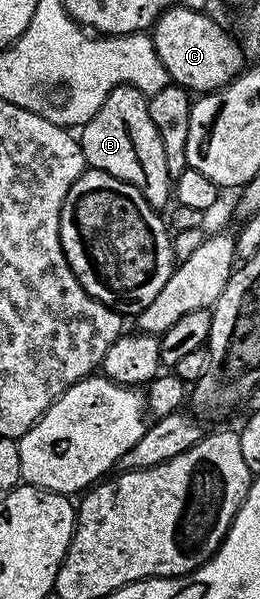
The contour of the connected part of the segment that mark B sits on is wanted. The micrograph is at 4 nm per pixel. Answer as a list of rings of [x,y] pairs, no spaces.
[[[131,85],[115,88],[115,92],[103,100],[103,108],[91,116],[87,125],[80,127],[79,141],[85,161],[92,169],[124,178],[131,185],[141,180],[137,178],[157,178],[157,198],[152,199],[154,209],[164,211],[164,206],[171,202],[167,156],[163,156],[163,140],[149,115],[149,99],[144,92]]]

